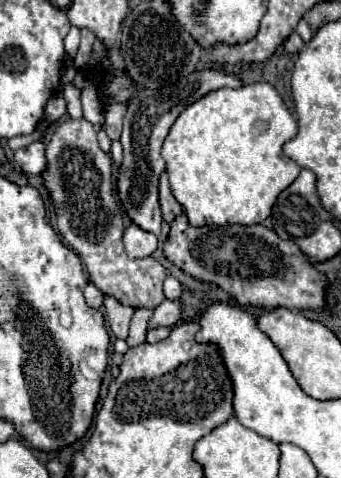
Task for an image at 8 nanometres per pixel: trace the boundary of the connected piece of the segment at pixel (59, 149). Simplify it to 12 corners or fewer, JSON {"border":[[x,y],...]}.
{"border":[[87,120],[47,134],[43,186],[89,282],[157,308],[165,268],[123,248],[111,156]]}

